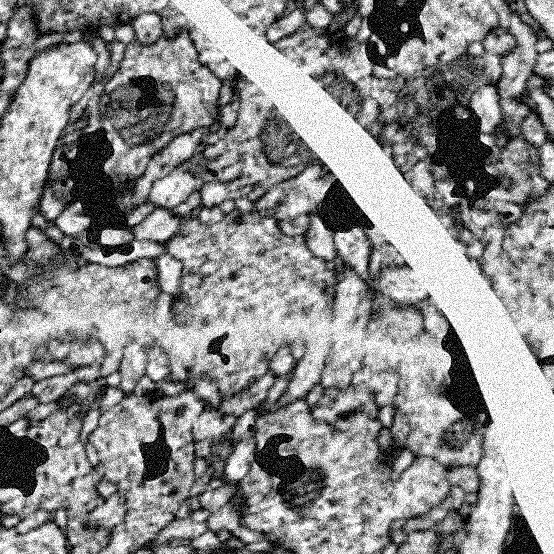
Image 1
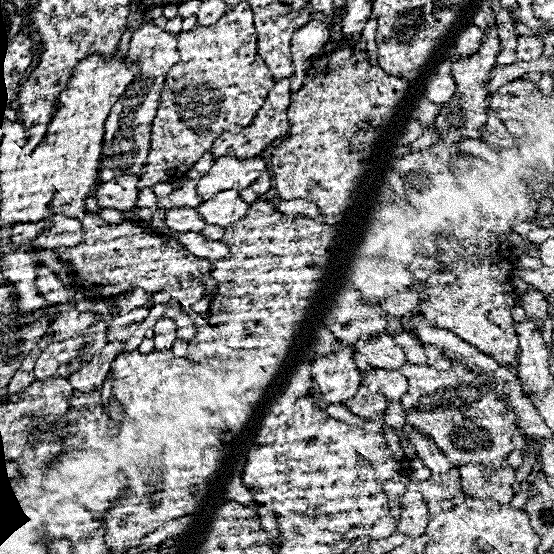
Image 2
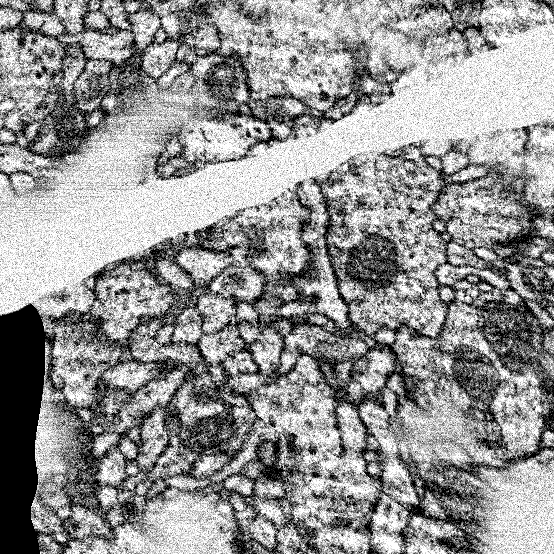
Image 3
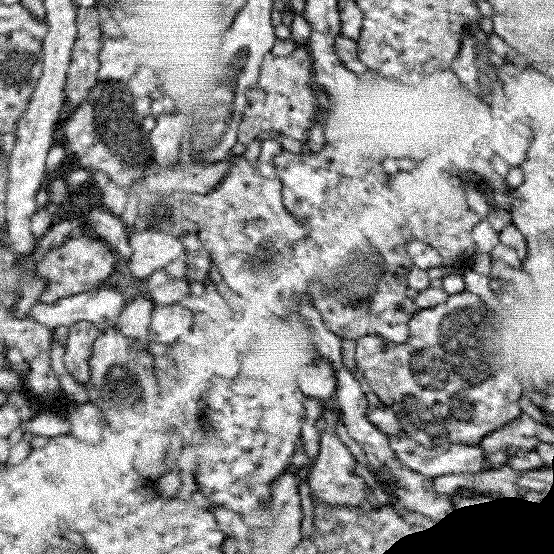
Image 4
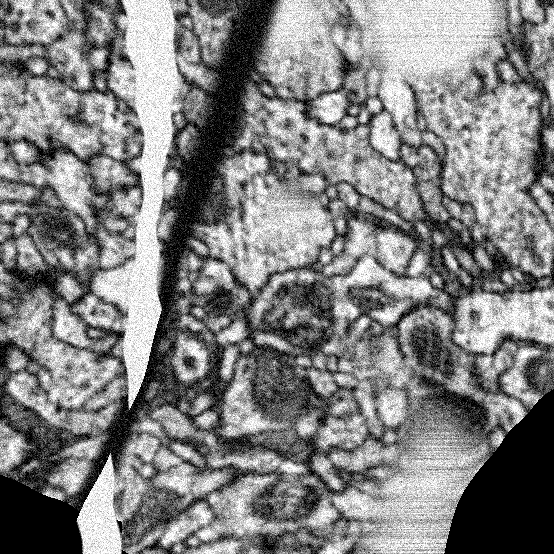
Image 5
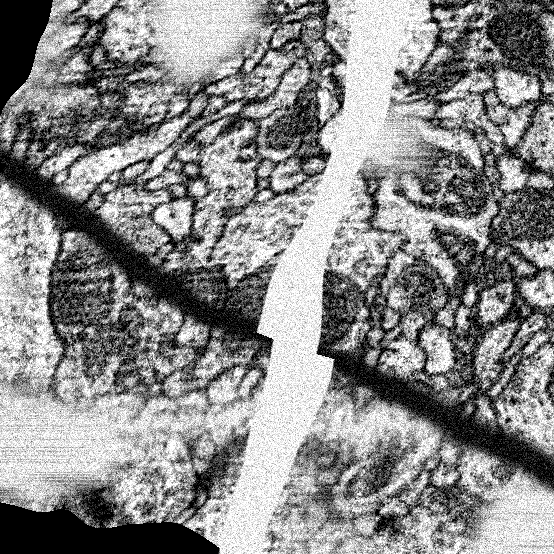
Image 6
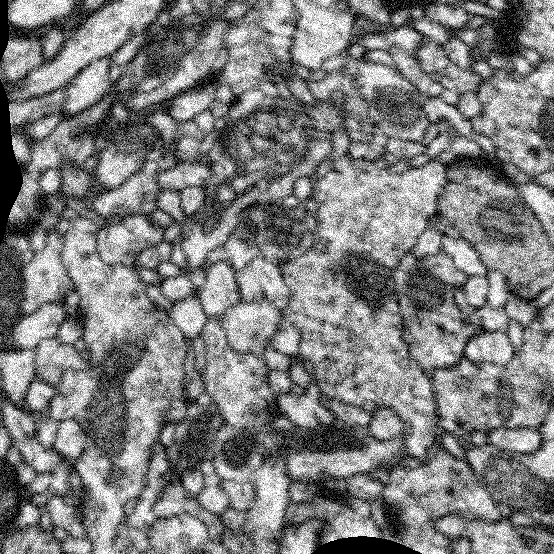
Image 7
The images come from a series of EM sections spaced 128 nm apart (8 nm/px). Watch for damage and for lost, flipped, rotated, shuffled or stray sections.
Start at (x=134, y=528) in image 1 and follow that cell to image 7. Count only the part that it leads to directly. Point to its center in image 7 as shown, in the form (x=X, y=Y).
(x=472, y=398)

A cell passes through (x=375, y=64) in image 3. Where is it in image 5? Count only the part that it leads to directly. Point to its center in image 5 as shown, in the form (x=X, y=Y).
(x=410, y=155)

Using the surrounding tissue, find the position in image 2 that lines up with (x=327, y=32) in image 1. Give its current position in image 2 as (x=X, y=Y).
(x=339, y=22)

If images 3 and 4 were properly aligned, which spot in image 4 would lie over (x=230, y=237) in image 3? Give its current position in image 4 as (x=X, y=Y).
(x=187, y=222)

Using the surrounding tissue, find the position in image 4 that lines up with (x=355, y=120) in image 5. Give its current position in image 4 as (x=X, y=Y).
(x=389, y=163)

